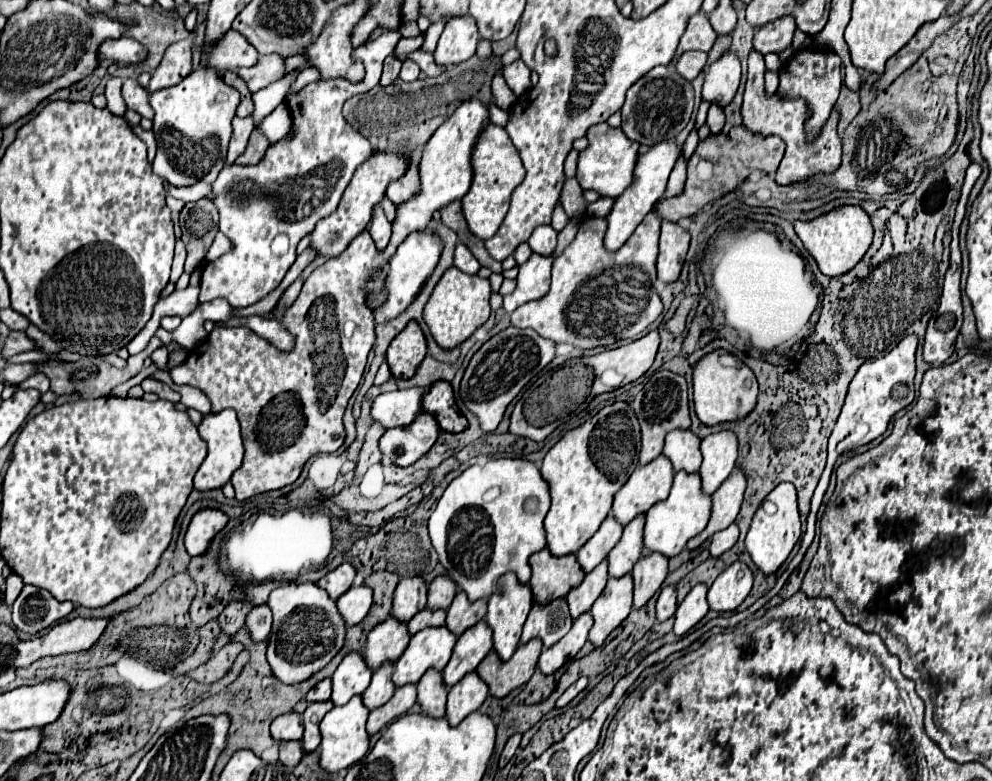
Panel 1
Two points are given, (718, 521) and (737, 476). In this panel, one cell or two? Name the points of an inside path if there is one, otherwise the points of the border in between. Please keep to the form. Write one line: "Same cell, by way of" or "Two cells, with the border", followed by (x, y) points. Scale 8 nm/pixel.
Same cell, by way of (728, 499)

